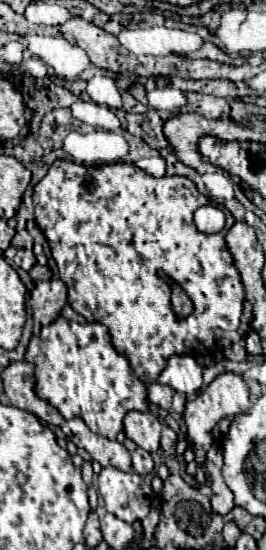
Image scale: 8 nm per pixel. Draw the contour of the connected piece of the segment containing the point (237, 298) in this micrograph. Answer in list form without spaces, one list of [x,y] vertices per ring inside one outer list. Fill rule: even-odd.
[[[56,160],[48,174],[34,186],[32,198],[36,224],[48,238],[60,278],[68,286],[68,304],[88,322],[100,322],[108,328],[114,348],[128,358],[134,376],[144,384],[152,384],[156,380],[156,374],[164,370],[166,360],[172,354],[196,354],[200,350],[200,356],[206,356],[222,352],[240,338],[238,324],[242,316],[244,284],[224,242],[226,232],[234,224],[234,216],[226,206],[218,204],[218,208],[226,214],[224,230],[216,234],[200,232],[194,224],[194,212],[200,206],[214,202],[200,194],[190,178],[154,178],[126,162],[84,166],[68,160]],[[158,270],[164,270],[188,294],[194,304],[190,316],[178,318],[174,314],[170,302],[172,290],[158,276]]]

